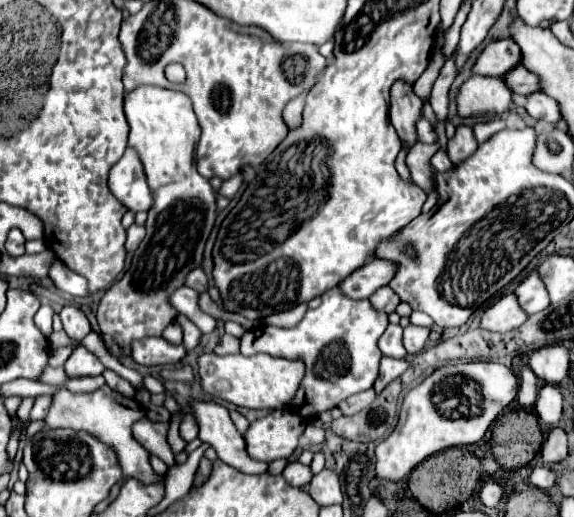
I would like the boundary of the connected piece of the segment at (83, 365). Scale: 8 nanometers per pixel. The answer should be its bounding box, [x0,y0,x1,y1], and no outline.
[65,347,105,377]

